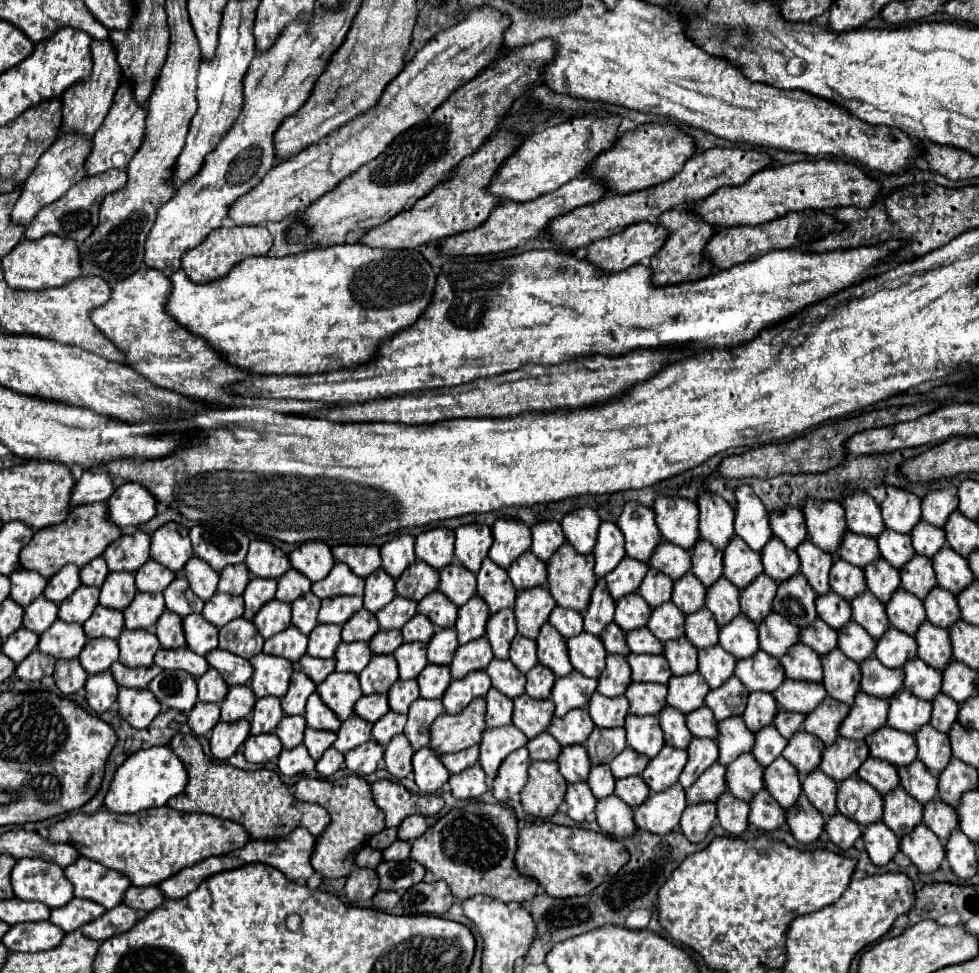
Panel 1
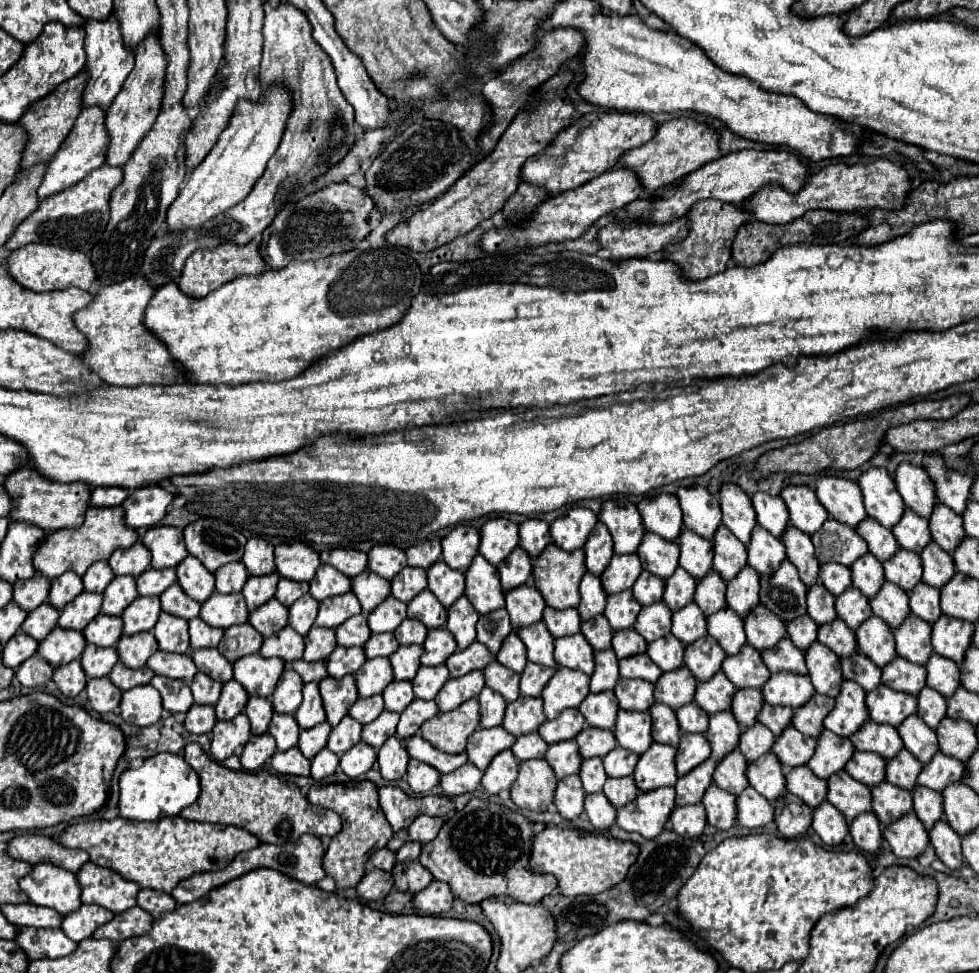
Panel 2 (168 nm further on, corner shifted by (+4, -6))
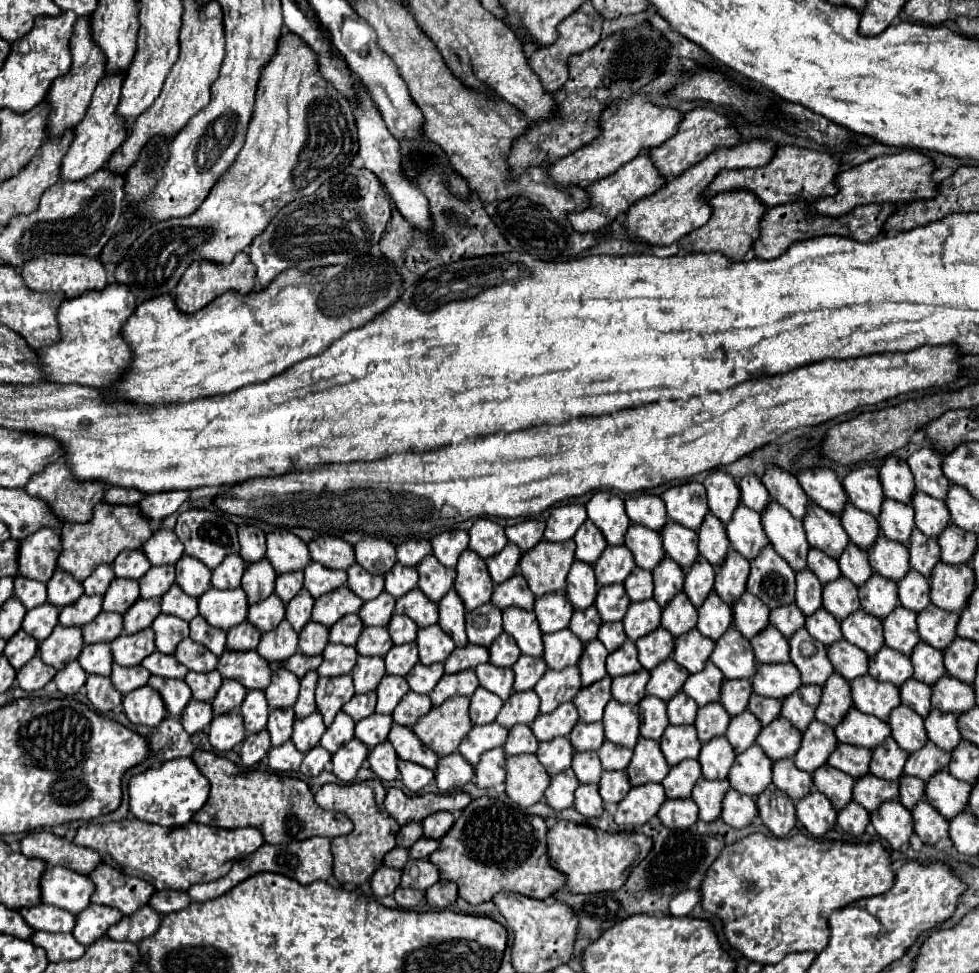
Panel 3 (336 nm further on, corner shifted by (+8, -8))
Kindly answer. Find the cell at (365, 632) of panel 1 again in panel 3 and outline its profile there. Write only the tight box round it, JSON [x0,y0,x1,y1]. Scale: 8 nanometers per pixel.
[331,615,363,645]

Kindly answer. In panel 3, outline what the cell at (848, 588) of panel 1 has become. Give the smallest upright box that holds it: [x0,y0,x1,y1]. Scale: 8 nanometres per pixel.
[807,549,841,585]

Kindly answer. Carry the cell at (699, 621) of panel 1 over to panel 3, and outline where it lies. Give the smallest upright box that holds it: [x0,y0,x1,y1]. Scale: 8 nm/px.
[661,593,697,637]

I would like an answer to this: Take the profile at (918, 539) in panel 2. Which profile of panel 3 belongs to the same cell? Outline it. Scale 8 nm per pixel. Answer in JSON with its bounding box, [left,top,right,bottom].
[879,499,915,545]

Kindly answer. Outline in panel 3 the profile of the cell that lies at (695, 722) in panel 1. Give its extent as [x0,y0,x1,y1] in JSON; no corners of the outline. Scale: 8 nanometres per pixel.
[667,691,697,725]

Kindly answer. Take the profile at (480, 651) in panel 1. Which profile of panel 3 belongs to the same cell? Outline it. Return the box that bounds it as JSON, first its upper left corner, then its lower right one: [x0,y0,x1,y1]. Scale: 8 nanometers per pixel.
[445,645,489,673]

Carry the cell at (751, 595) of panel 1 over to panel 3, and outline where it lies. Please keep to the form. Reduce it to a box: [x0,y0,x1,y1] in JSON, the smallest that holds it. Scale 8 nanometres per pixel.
[715,551,749,605]

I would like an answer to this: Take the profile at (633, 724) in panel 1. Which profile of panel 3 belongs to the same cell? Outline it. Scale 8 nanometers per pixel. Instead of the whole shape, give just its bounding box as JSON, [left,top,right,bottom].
[603,701,639,749]

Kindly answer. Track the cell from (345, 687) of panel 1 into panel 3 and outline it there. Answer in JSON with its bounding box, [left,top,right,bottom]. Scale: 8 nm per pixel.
[315,675,355,727]

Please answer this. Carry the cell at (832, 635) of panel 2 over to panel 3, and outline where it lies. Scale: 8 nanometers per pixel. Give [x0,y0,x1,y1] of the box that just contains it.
[805,609,841,647]

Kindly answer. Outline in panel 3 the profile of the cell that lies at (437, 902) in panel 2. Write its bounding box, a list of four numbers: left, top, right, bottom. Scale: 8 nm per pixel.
[425,881,457,909]

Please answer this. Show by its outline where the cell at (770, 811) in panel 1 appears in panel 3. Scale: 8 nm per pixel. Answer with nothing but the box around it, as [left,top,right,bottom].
[721,789,757,829]

